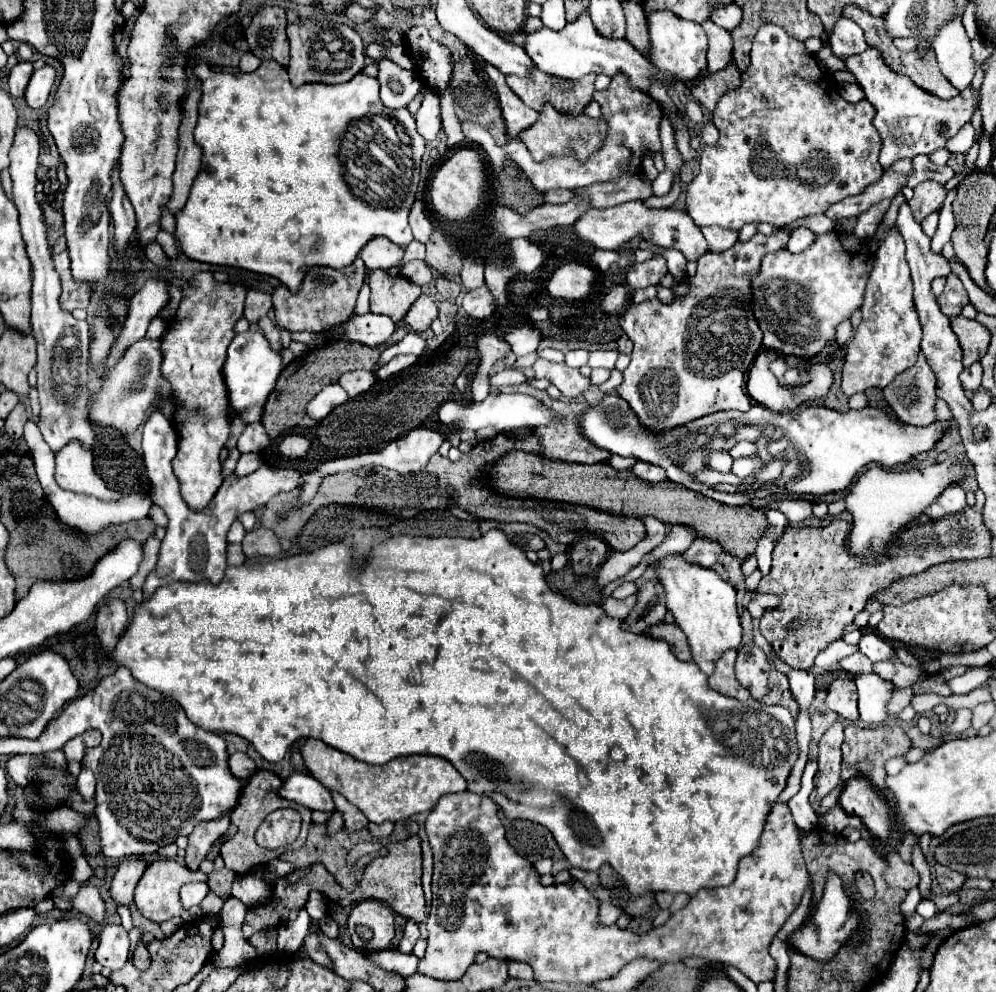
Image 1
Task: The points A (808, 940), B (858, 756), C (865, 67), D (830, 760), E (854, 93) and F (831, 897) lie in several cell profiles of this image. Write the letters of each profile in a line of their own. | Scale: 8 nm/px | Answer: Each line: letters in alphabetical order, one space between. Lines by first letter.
A F
B
C
D
E

